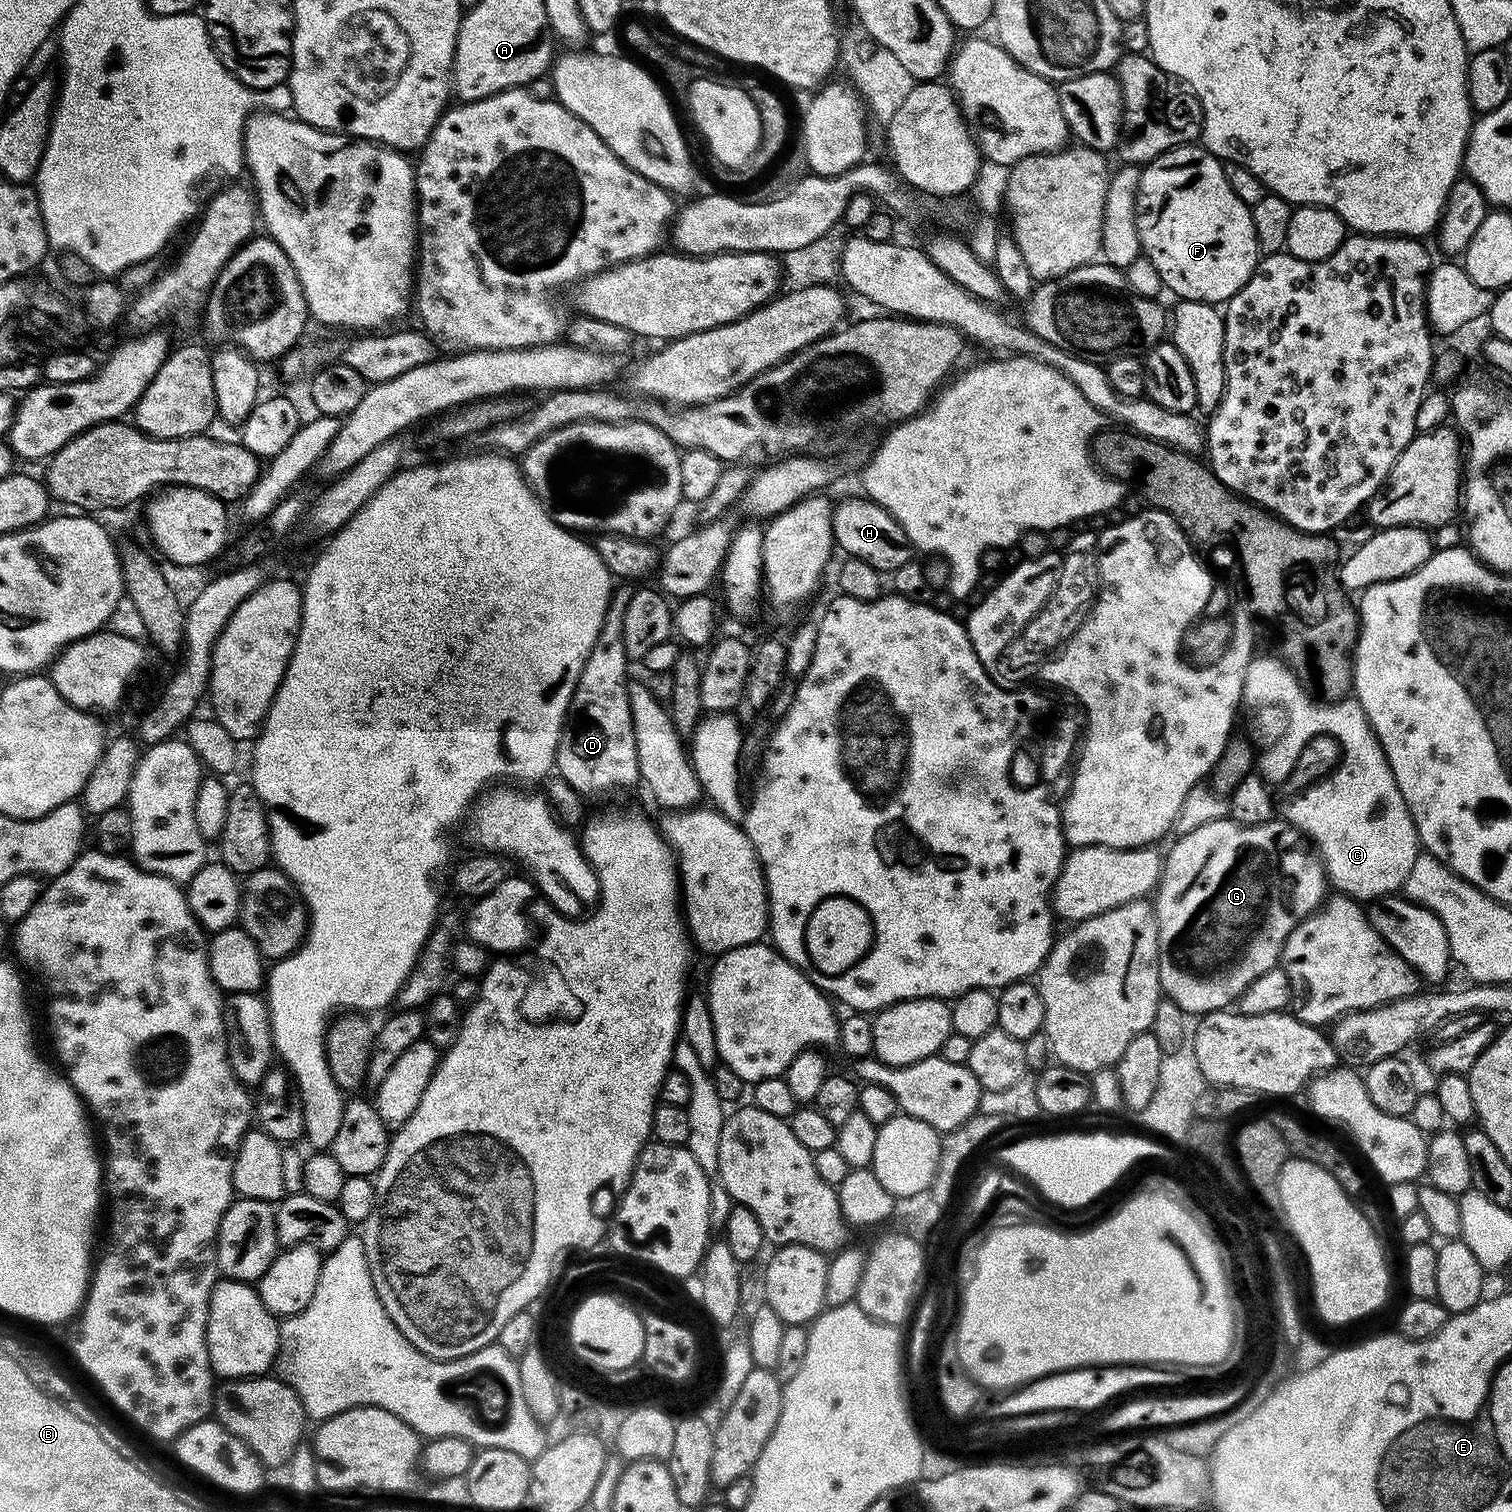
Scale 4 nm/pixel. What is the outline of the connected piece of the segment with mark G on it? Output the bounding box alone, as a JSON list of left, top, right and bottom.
[1154,818,1330,1014]

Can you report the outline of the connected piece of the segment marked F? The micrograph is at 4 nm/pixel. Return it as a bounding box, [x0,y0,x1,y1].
[1136,143,1262,305]

